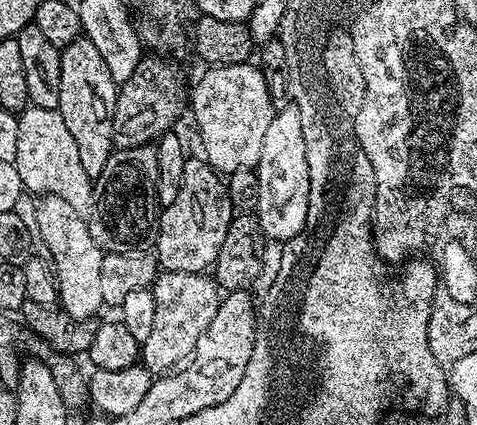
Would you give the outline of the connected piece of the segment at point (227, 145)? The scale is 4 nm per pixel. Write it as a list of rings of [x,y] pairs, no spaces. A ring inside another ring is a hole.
[[[248,62],[214,66],[205,71],[200,83],[190,90],[190,110],[192,106],[192,118],[200,129],[203,157],[224,176],[239,170],[255,171],[264,151],[266,128],[274,115],[274,103],[266,88],[264,73]]]

